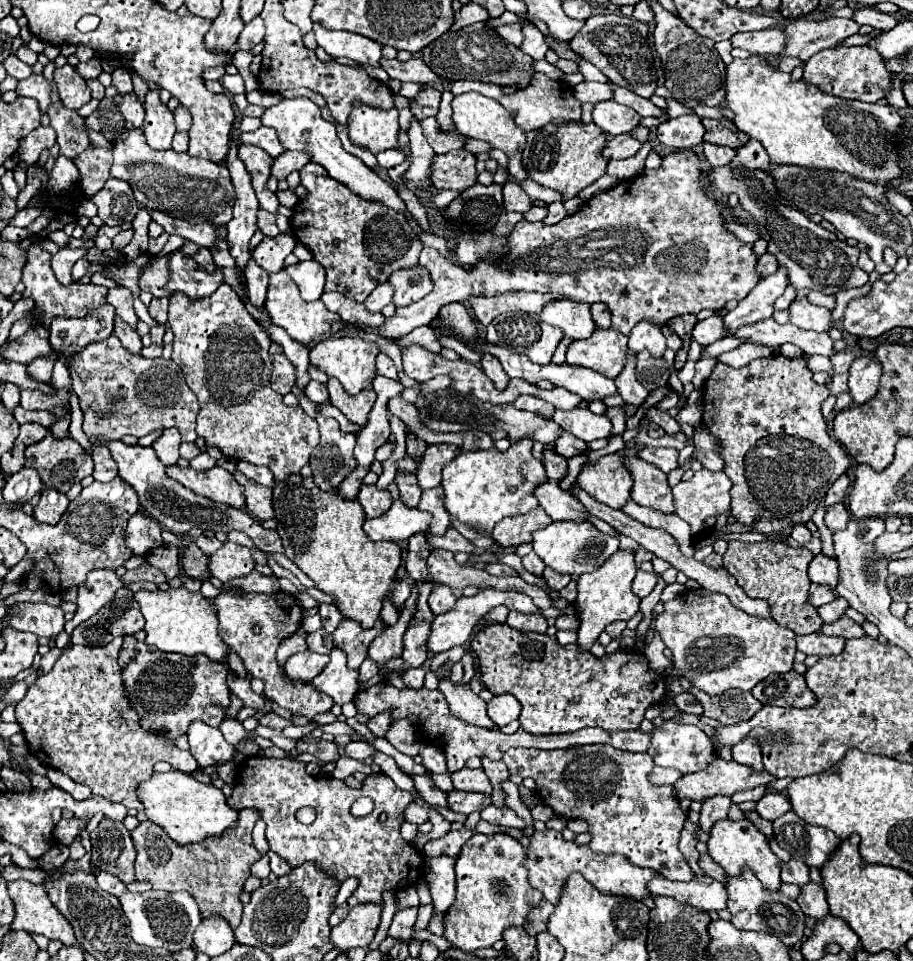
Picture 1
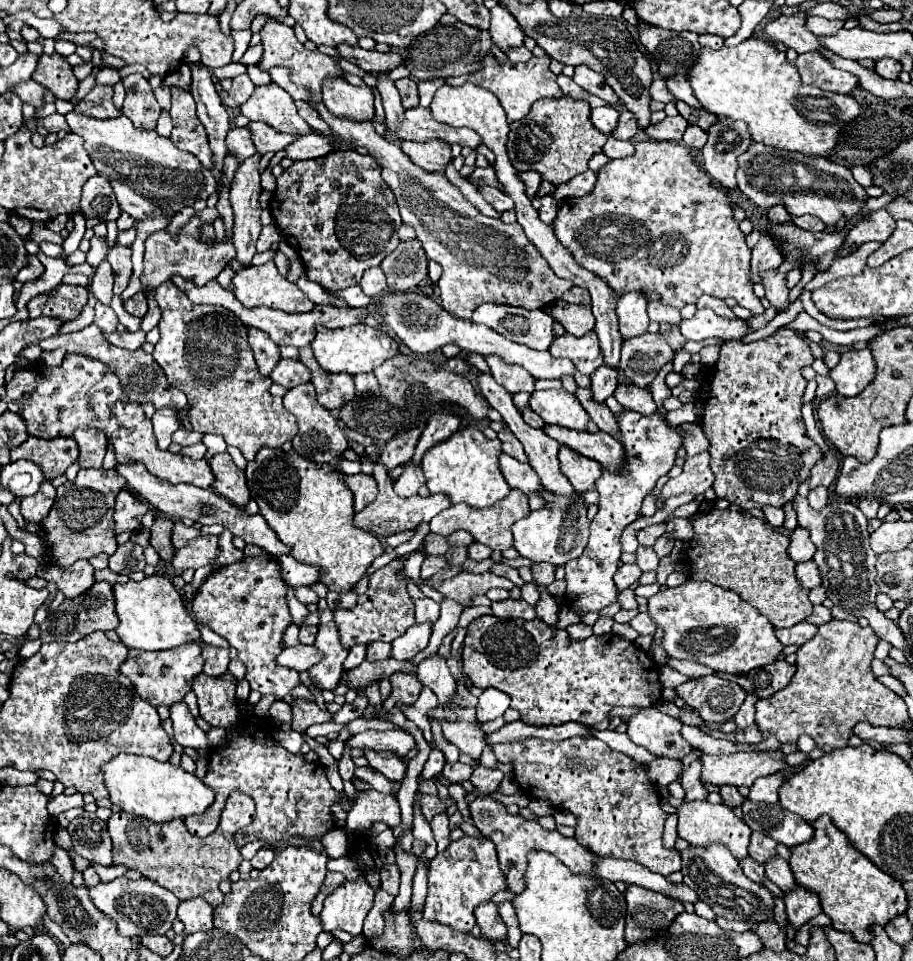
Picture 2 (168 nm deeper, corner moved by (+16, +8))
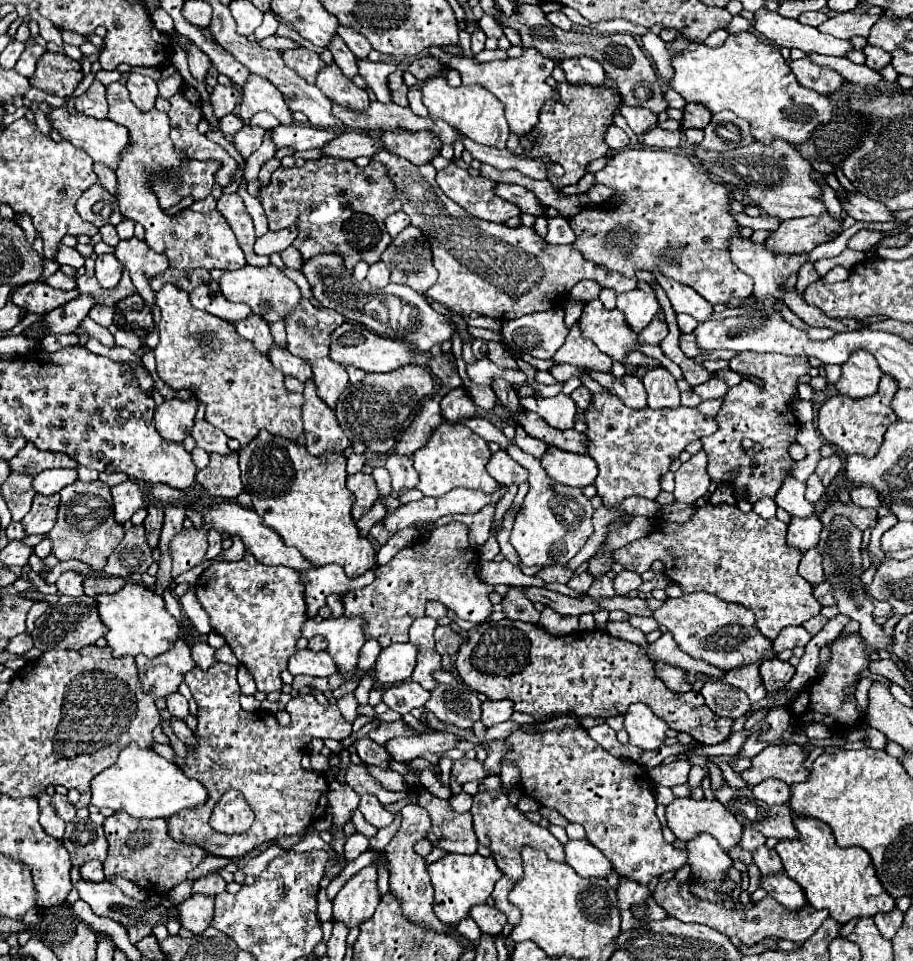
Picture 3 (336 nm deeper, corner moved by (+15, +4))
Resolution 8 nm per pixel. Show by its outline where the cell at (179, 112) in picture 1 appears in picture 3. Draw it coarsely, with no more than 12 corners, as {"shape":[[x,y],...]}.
{"shape":[[173,72],[159,82],[159,96],[171,98],[183,84],[181,74]]}

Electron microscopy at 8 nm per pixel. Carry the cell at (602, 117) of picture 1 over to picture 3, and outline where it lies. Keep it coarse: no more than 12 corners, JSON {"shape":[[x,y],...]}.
{"shape":[[611,126],[605,140],[609,148],[623,150],[629,136],[621,128]]}

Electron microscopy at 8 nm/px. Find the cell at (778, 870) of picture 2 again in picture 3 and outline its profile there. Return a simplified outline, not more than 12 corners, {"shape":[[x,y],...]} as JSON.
{"shape":[[759,846],[753,862],[761,874],[777,874],[783,870],[777,852]]}

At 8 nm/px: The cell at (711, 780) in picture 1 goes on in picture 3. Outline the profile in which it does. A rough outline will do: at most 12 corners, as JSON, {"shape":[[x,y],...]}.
{"shape":[[767,746],[741,778],[753,788],[767,778],[807,782],[807,752]]}

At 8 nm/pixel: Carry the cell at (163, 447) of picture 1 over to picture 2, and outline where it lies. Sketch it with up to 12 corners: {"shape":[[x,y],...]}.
{"shape":[[170,408],[152,416],[160,450],[168,450],[172,434],[180,428]]}

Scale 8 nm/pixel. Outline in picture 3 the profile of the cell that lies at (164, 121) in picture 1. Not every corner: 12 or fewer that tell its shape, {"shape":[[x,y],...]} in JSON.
{"shape":[[131,72],[129,96],[139,110],[153,110],[157,82]]}

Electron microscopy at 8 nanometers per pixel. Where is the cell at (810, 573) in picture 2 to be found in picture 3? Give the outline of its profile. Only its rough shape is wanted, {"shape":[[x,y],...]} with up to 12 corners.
{"shape":[[817,546],[801,558],[799,574],[811,584],[825,580]]}

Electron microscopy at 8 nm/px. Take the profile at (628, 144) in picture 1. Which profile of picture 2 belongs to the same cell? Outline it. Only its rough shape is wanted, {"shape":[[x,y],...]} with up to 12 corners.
{"shape":[[620,110],[614,140],[630,140],[636,134],[636,118],[630,110]]}

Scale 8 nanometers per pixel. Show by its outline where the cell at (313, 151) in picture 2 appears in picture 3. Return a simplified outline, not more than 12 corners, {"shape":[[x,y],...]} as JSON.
{"shape":[[347,130],[323,148],[325,156],[373,158],[381,140]]}

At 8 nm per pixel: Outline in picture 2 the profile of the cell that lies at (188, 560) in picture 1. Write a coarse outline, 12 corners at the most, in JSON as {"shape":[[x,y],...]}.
{"shape":[[156,518],[150,544],[164,562],[172,562],[172,520]]}

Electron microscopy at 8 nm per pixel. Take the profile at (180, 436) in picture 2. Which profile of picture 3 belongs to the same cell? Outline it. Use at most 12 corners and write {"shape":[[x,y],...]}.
{"shape":[[195,422],[191,436],[205,452],[225,454],[227,436],[209,422]]}

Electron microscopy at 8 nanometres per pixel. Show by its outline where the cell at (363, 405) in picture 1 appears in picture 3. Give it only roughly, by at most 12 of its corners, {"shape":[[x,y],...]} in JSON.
{"shape":[[307,298],[285,318],[287,350],[311,364],[319,398],[335,406],[349,382],[329,358],[345,322]]}

